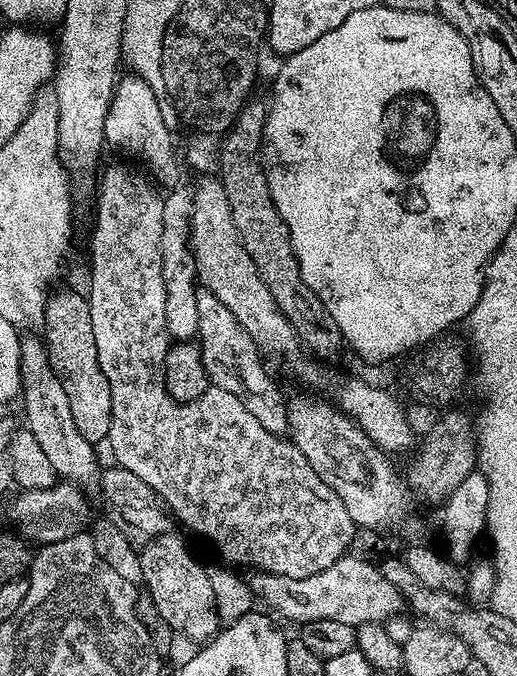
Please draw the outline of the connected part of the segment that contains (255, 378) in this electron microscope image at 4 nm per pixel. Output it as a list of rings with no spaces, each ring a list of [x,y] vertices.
[[[200,290],[197,291],[196,298],[198,302],[196,336],[202,354],[202,366],[206,366],[209,381],[215,387],[234,394],[238,398],[238,402],[242,402],[242,406],[246,406],[246,410],[250,410],[250,414],[254,414],[254,418],[258,418],[258,422],[262,422],[262,426],[266,426],[266,430],[277,434],[287,433],[288,400],[286,395],[284,396],[283,390],[276,385],[275,378],[264,369],[265,361],[262,359],[260,351],[256,349],[254,338],[250,338],[250,334],[246,334],[246,330],[242,330],[238,318],[234,318],[234,314],[230,314],[230,310],[226,310],[226,306],[222,306],[222,302],[218,302],[218,298],[214,298],[214,294]]]

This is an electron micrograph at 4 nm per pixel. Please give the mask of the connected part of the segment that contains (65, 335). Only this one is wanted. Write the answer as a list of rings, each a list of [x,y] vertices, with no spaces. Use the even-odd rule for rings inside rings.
[[[53,291],[44,304],[42,321],[42,339],[48,346],[48,360],[52,364],[54,374],[58,374],[58,382],[62,382],[62,390],[66,390],[66,399],[70,402],[70,411],[78,426],[78,434],[86,438],[93,446],[107,441],[112,421],[112,395],[110,382],[106,382],[106,374],[102,374],[102,366],[98,362],[98,346],[94,343],[94,329],[90,327],[90,310],[87,299],[76,292]]]

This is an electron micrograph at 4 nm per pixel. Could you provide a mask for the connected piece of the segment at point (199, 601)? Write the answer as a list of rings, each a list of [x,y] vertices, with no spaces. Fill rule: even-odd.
[[[171,530],[149,539],[148,545],[140,552],[143,587],[151,596],[154,606],[158,606],[158,614],[166,618],[173,633],[185,636],[197,642],[207,642],[220,631],[222,621],[216,610],[214,586],[210,586],[208,568],[196,561],[194,553],[180,536]]]

